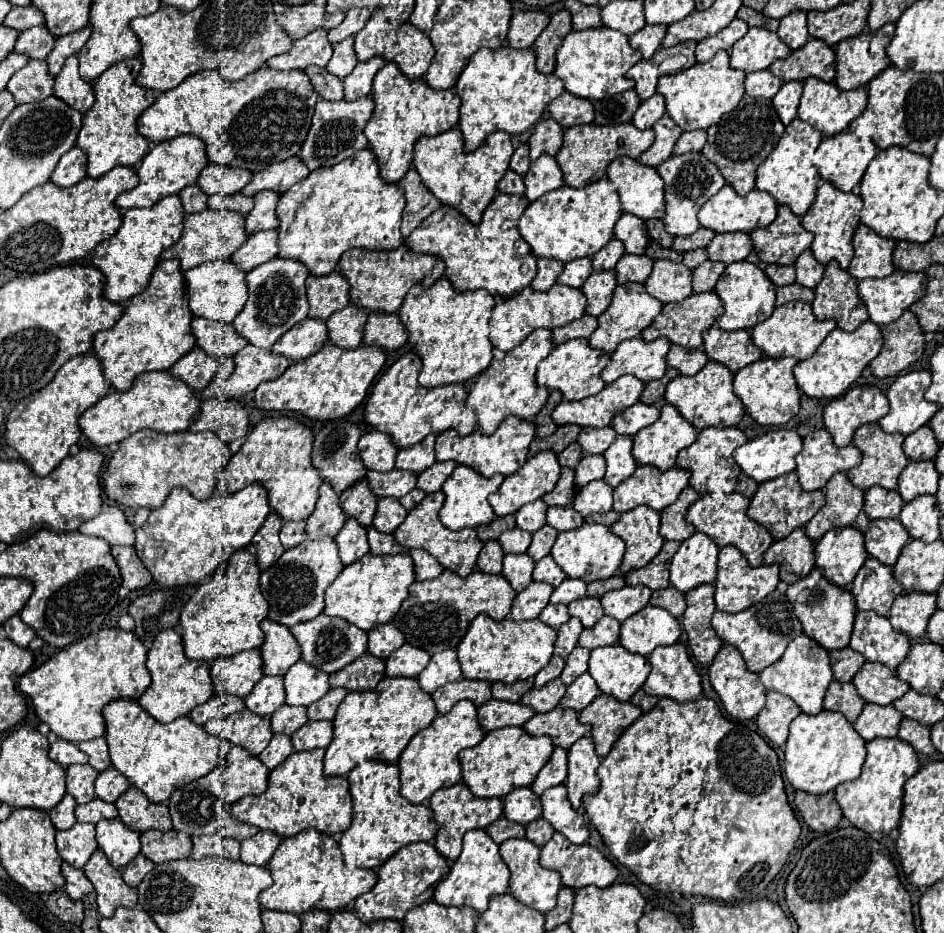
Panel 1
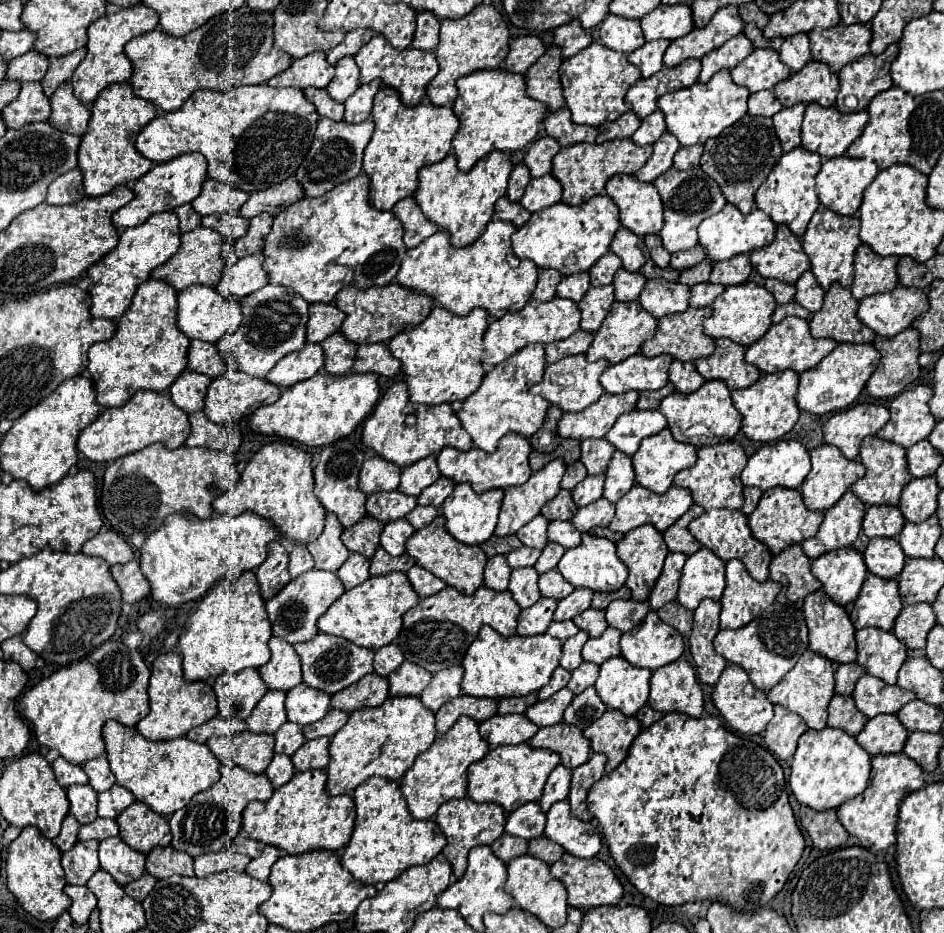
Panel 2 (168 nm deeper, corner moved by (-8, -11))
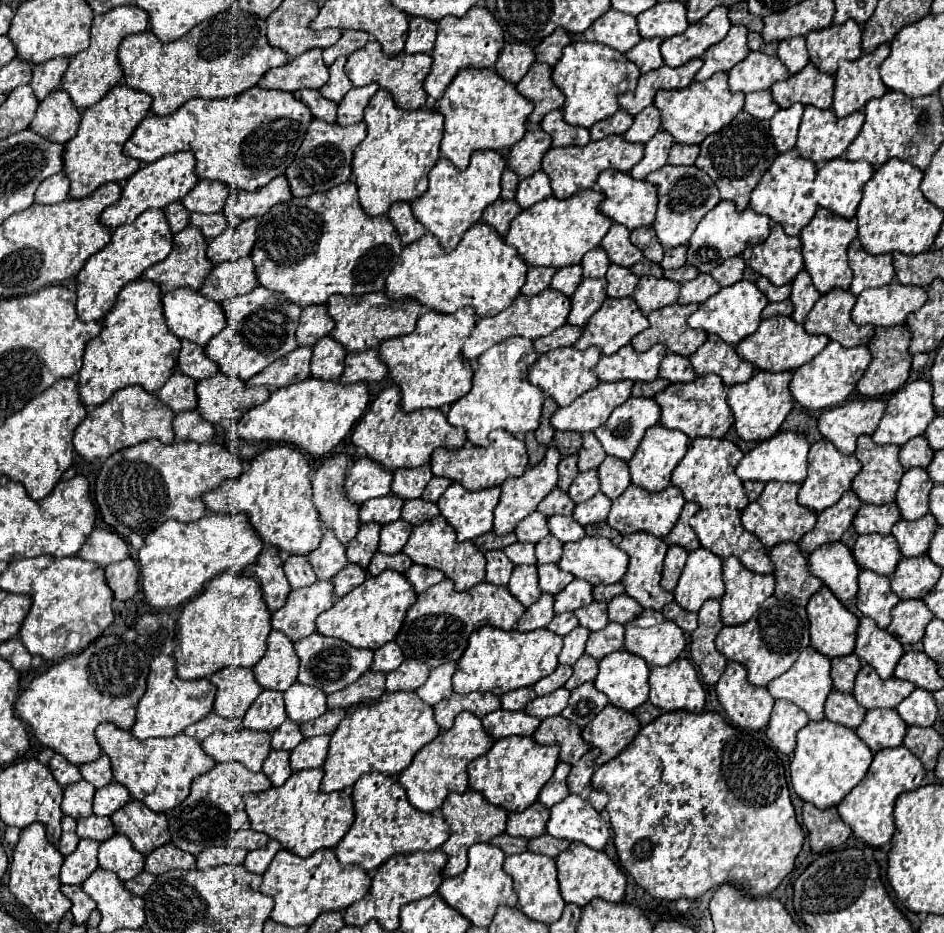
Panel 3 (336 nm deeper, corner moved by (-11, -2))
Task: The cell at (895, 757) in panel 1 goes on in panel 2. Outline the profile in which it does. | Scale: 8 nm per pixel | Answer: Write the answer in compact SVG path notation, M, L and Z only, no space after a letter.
M903 752L901 754L881 754L875 756L871 760L871 780L869 786L865 788L863 794L847 800L839 810L837 810L837 818L841 820L841 824L845 826L845 830L859 838L859 842L871 850L871 852L881 852L887 850L889 846L895 844L895 826L897 826L897 808L899 802L923 788L923 770L911 760L907 758Z

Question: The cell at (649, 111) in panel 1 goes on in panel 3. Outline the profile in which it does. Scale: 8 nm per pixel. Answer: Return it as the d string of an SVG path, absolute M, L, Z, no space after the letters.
M656 105L646 107L634 117L632 127L626 131L624 139L632 143L646 143L660 131L660 111Z

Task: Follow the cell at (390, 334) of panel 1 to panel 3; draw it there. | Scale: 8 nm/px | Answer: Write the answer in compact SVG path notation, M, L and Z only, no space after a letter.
M366 349L358 353L346 355L346 369L340 377L342 383L356 383L356 381L380 381L388 375L384 361L378 357L376 349Z

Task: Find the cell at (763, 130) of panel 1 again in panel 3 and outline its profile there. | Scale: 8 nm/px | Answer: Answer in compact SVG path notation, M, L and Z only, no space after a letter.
M740 111L732 123L716 131L714 135L708 135L700 143L700 155L696 159L696 167L704 169L710 179L718 185L720 197L730 199L736 203L738 211L744 211L750 203L750 193L764 175L764 171L772 165L778 151L774 147L774 139L770 135L770 123L764 119L750 117L750 113Z

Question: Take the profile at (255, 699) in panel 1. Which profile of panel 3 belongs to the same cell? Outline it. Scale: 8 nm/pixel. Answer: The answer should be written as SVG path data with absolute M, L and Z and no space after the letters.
M264 689L244 715L244 727L254 731L274 731L286 721L284 697L280 691Z

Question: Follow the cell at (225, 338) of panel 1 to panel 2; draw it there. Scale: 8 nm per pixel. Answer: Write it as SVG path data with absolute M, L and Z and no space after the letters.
M191 340L187 350L187 370L205 374L209 378L217 378L225 372L225 362L219 358L215 344L203 340Z

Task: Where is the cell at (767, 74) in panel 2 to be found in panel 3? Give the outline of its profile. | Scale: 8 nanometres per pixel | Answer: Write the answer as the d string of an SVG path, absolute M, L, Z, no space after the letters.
M750 51L750 55L736 63L730 71L728 71L730 79L730 89L732 91L762 91L762 89L770 89L774 81L782 81L788 79L788 67L778 59L778 57L770 57L762 51Z

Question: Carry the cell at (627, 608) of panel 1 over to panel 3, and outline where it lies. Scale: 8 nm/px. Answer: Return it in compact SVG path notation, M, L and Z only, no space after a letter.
M618 595L608 603L610 621L616 621L616 623L622 623L622 625L636 619L640 613L642 613L642 605L628 595Z

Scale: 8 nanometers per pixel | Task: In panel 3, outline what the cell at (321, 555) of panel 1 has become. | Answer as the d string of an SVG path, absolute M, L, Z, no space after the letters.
M318 579L316 583L290 591L286 605L272 615L272 627L282 631L290 641L298 641L316 631L316 619L334 605L334 583Z

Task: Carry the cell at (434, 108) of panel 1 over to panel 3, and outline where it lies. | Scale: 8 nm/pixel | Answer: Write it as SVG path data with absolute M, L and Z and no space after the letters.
M378 89L376 95L370 99L364 121L368 125L368 135L354 151L354 183L358 185L360 205L368 215L382 215L388 213L390 205L396 201L414 201L428 189L428 173L436 165L440 157L440 141L444 129L444 115L434 109L400 109L392 95L386 89Z

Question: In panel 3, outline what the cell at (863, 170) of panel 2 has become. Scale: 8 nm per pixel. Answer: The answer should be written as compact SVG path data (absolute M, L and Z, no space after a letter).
M844 157L826 161L812 183L812 195L820 207L842 217L854 217L862 199L864 183L874 175L868 161L848 161Z

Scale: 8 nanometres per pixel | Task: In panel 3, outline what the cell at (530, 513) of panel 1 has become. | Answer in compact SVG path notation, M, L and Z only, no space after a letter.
M540 511L530 513L528 517L524 517L516 529L514 529L518 541L528 541L528 543L538 543L542 537L548 535L548 525L546 525L546 517Z

